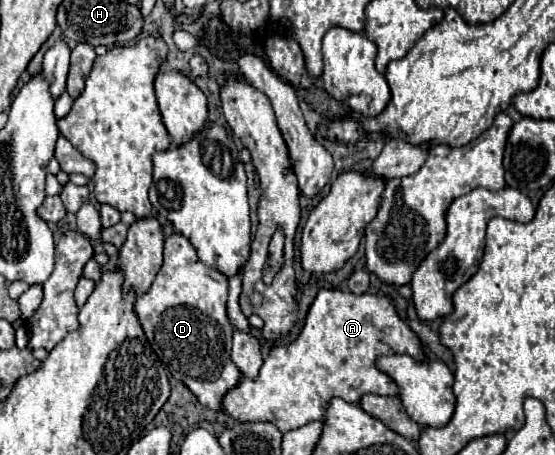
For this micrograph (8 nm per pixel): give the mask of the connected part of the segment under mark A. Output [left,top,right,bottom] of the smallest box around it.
[223,288,427,432]

